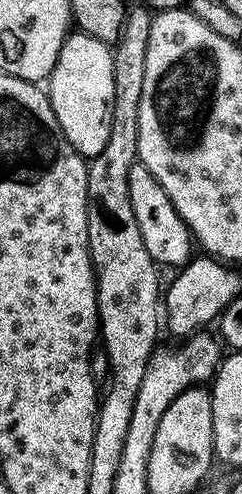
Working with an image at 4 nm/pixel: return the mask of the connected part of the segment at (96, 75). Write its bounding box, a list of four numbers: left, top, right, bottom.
[47,34,115,157]

